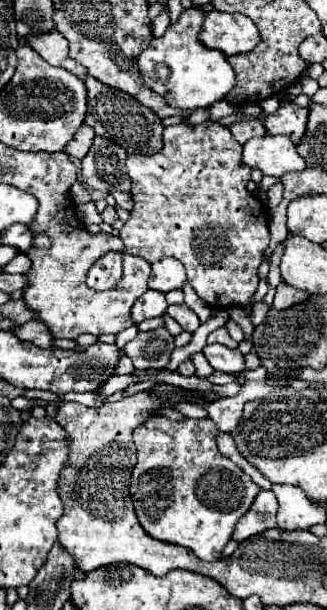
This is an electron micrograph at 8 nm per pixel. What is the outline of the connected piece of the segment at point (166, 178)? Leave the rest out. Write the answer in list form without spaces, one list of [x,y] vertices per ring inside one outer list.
[[[180,122],[168,126],[162,138],[162,152],[148,156],[130,154],[126,160],[128,176],[132,180],[134,208],[130,220],[120,230],[120,238],[126,246],[124,252],[140,256],[150,264],[166,256],[178,258],[184,264],[188,282],[196,294],[214,310],[252,304],[258,288],[258,266],[270,244],[270,230],[264,202],[246,188],[250,182],[250,168],[240,160],[242,146],[232,138],[230,130],[218,122],[204,122],[198,126]]]

